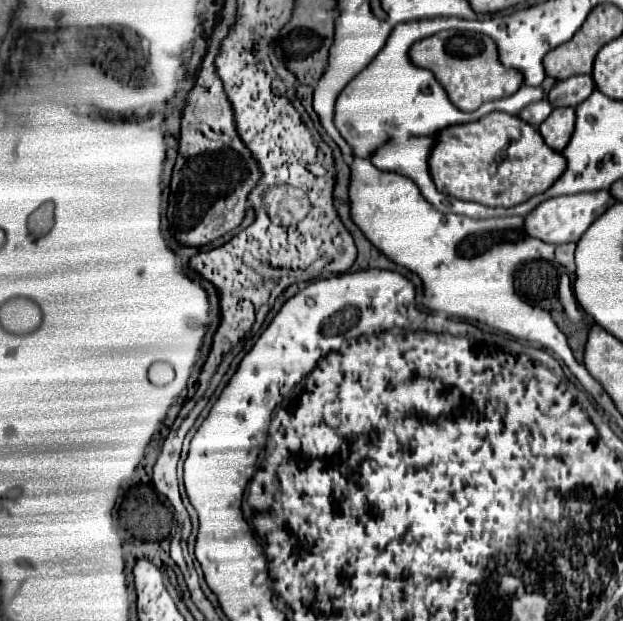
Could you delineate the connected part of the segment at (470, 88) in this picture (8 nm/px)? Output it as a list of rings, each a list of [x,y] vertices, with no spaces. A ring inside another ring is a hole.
[[[445,30],[415,42],[409,50],[409,56],[413,64],[419,64],[421,68],[435,74],[449,100],[463,112],[473,112],[483,102],[511,96],[523,86],[523,74],[519,70],[505,68],[499,60],[495,42],[481,32]]]

